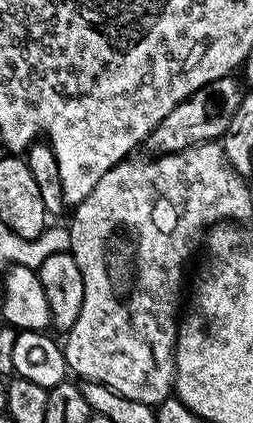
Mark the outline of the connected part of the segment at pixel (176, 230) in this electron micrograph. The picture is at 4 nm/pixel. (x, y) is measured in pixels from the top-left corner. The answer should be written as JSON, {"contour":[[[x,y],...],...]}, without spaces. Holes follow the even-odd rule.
{"contour":[[[220,141],[215,142],[201,142],[198,146],[188,146],[185,150],[179,150],[174,154],[163,154],[160,156],[148,156],[149,158],[137,158],[126,160],[117,166],[109,169],[104,176],[99,180],[99,184],[95,184],[95,188],[91,191],[81,203],[75,207],[73,213],[73,223],[68,223],[70,232],[70,248],[68,253],[72,254],[75,264],[79,264],[79,272],[83,272],[83,312],[79,312],[79,320],[75,320],[75,324],[67,331],[63,338],[63,349],[65,352],[65,364],[70,371],[73,370],[78,374],[78,379],[85,382],[98,382],[107,388],[111,388],[115,392],[119,392],[119,396],[127,396],[127,400],[139,400],[139,404],[147,404],[151,407],[156,407],[164,398],[170,397],[175,390],[175,375],[177,372],[177,365],[175,364],[175,354],[177,352],[177,328],[179,325],[179,307],[183,302],[183,294],[181,298],[181,262],[177,258],[173,258],[173,254],[169,250],[161,250],[164,246],[177,246],[182,242],[183,245],[189,246],[197,237],[200,239],[210,228],[218,225],[222,221],[221,212],[217,214],[163,214],[163,196],[157,194],[161,188],[165,188],[165,184],[171,180],[171,176],[177,178],[183,174],[183,170],[191,170],[191,168],[183,168],[181,164],[189,164],[193,168],[213,168],[213,182],[207,182],[209,188],[205,190],[217,190],[217,194],[221,194],[221,164],[227,164],[227,172],[232,172],[231,164],[225,155],[225,149],[222,148]],[[155,194],[159,196],[159,214],[149,214],[151,198],[155,198]]]}

